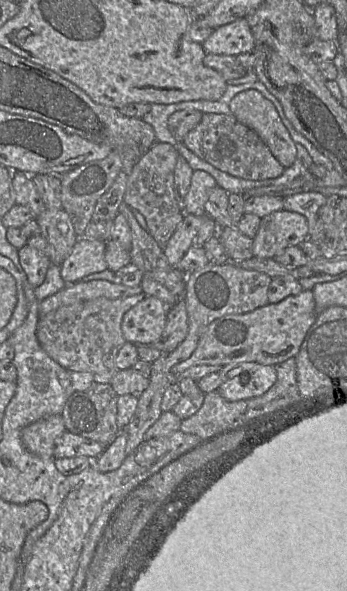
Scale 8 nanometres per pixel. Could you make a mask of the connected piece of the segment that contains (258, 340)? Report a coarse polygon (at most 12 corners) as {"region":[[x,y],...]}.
{"region":[[311,289],[206,327],[195,365],[281,363],[317,316]]}

